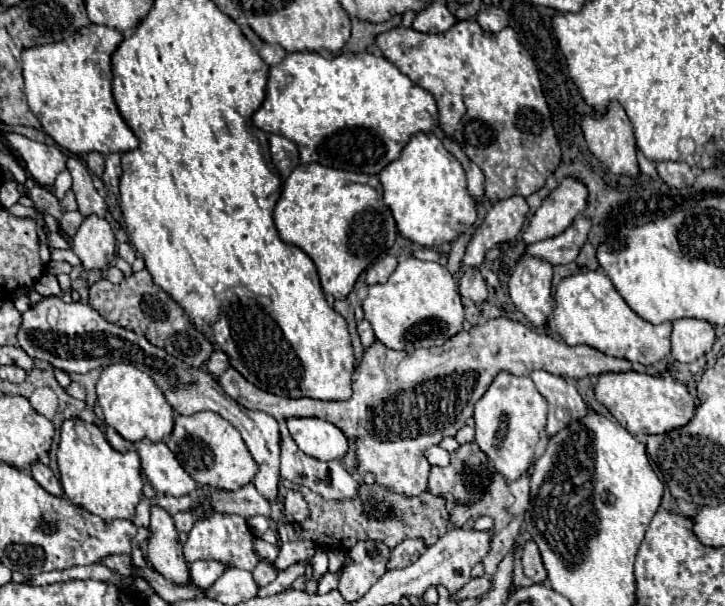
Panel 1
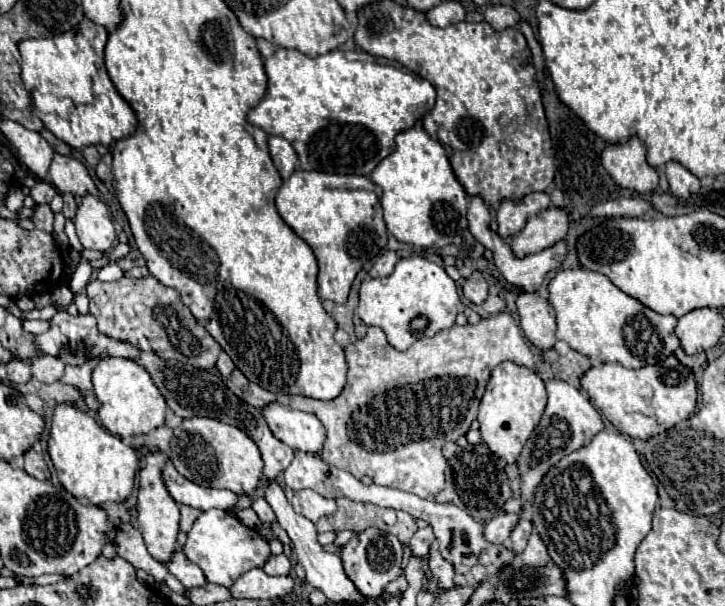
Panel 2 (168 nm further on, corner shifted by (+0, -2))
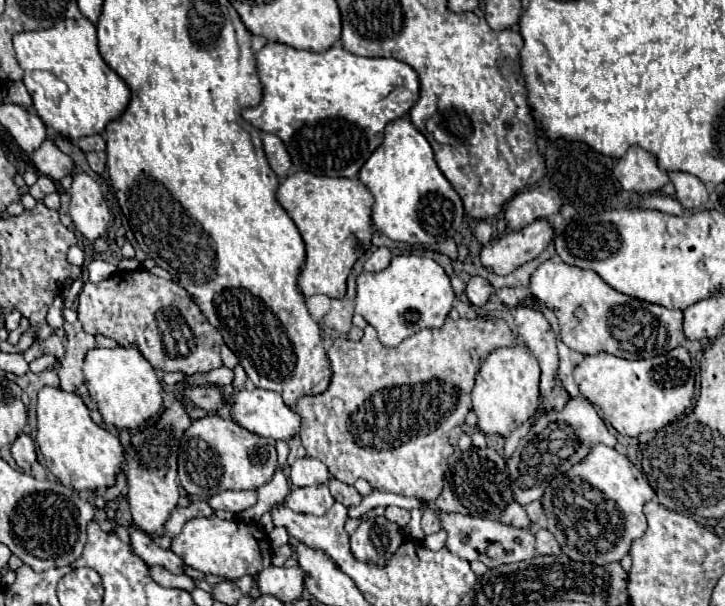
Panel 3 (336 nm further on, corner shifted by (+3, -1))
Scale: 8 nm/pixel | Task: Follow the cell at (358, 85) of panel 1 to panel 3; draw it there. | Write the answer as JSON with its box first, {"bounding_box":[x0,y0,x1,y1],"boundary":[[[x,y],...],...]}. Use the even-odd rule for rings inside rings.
{"bounding_box":[241,43,419,177],"boundary":[[[267,43],[255,57],[257,73],[263,83],[263,101],[257,107],[243,109],[241,117],[253,127],[277,135],[285,143],[297,171],[327,177],[355,177],[371,153],[383,143],[385,125],[403,117],[419,99],[417,73],[397,59],[359,57],[343,47],[313,53],[283,43]]]}

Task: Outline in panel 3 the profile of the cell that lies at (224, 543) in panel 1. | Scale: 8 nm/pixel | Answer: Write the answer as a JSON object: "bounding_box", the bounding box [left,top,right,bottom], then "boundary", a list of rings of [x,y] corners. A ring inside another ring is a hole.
{"bounding_box":[171,517,271,579],"boundary":[[[195,517],[187,521],[183,531],[173,537],[171,551],[193,569],[229,579],[239,579],[243,575],[255,577],[259,571],[271,565],[271,543],[263,529],[245,521],[225,521],[219,517]]]}

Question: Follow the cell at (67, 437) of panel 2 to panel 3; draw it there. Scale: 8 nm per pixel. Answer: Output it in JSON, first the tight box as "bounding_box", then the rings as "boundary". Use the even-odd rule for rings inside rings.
{"bounding_box":[35,387,123,491],"boundary":[[[43,387],[37,399],[37,435],[35,441],[43,453],[47,469],[71,489],[99,491],[115,483],[123,461],[123,447],[115,435],[93,423],[81,395],[59,387]]]}

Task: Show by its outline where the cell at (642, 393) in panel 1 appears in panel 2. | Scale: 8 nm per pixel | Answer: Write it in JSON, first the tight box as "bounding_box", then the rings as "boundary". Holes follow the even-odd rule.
{"bounding_box":[582,356,696,440],"boundary":[[[674,356],[660,364],[630,370],[620,364],[602,364],[590,368],[582,376],[582,388],[588,392],[596,408],[626,436],[648,440],[656,426],[672,428],[686,420],[696,408],[696,382],[692,372],[680,364]]]}

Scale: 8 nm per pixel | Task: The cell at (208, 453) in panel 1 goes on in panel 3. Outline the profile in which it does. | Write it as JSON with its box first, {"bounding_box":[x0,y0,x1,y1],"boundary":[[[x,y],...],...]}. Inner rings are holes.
{"bounding_box":[179,415,275,499],"boundary":[[[219,415],[203,417],[183,433],[179,449],[179,483],[195,499],[209,499],[227,489],[259,489],[273,479],[275,471],[275,443],[239,427],[231,419]]]}

